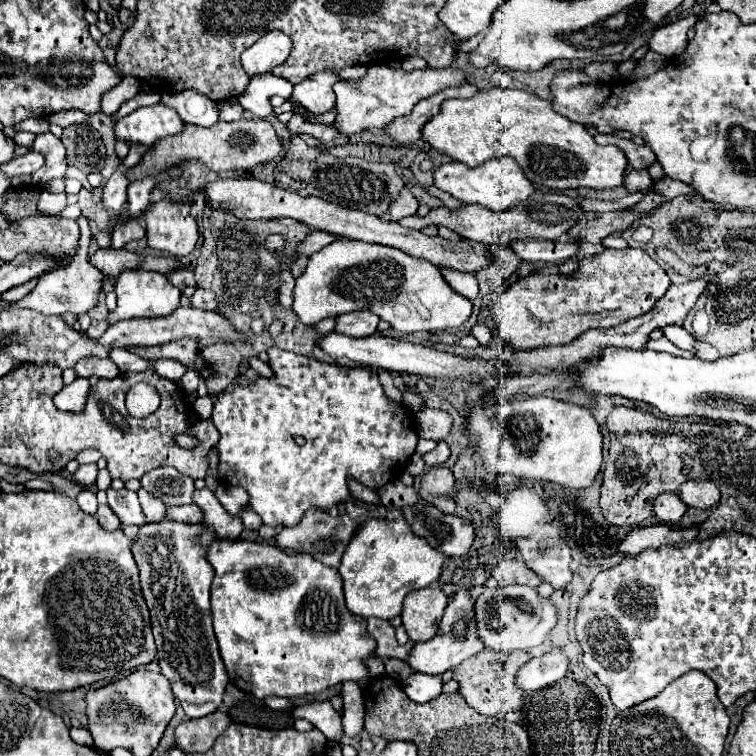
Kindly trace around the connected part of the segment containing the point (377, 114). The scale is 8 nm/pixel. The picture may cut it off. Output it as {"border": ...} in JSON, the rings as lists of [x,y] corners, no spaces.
{"border":[[[370,65],[366,75],[360,79],[340,79],[334,85],[336,93],[336,125],[340,133],[352,135],[360,133],[364,129],[382,129],[388,125],[392,119],[408,115],[412,107],[426,97],[432,97],[434,93],[446,89],[446,87],[460,87],[464,83],[472,83],[472,79],[454,67],[444,67],[444,69],[414,69],[414,71],[404,71],[404,69],[392,69],[388,65]]]}

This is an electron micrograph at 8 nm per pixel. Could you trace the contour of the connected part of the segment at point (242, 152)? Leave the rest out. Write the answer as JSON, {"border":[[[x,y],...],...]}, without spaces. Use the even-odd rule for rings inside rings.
{"border":[[[242,119],[242,121],[234,121],[234,123],[218,121],[214,127],[208,127],[208,129],[192,125],[192,123],[184,123],[184,129],[178,135],[156,141],[154,147],[142,157],[142,161],[136,167],[128,169],[126,179],[130,183],[142,181],[144,177],[160,173],[160,169],[164,171],[172,165],[180,165],[182,161],[200,161],[216,173],[248,171],[256,165],[274,161],[282,151],[284,151],[284,147],[282,147],[274,127],[266,119],[256,119],[256,121]]]}

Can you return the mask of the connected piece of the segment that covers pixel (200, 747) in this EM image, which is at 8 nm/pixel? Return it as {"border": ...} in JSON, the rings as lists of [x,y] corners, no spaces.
{"border":[[[214,711],[200,719],[188,719],[176,727],[176,743],[186,753],[204,753],[230,727],[230,723],[230,715],[224,711]]]}

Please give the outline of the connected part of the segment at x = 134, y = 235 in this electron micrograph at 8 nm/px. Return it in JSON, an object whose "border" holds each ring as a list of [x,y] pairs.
{"border":[[[126,219],[112,229],[112,249],[122,249],[132,239],[142,239],[146,229],[138,219]]]}

